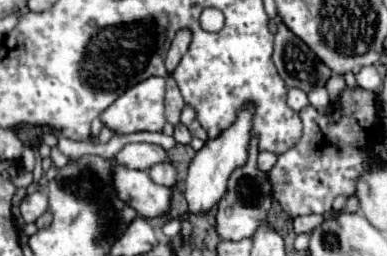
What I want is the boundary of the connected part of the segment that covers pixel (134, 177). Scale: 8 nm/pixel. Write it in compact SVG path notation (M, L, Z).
M113 165L113 185L121 201L127 201L141 217L157 217L169 211L173 191L151 181L147 171Z

